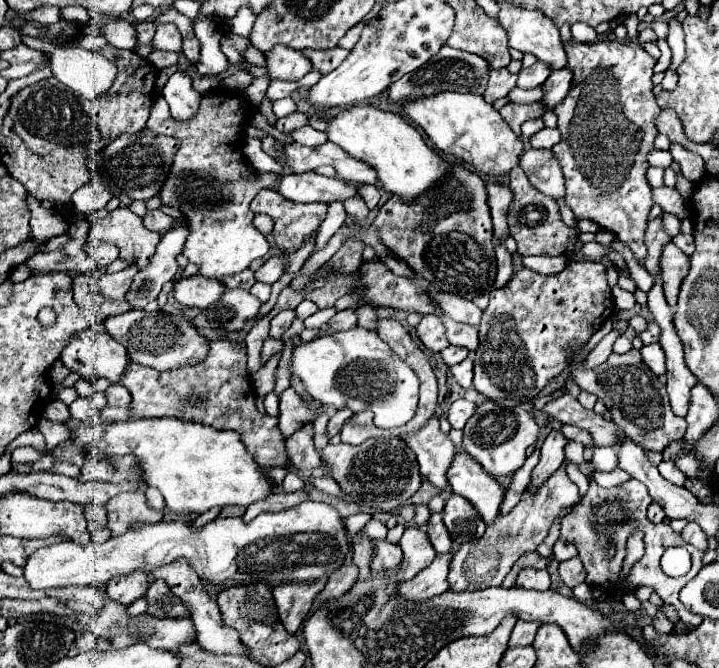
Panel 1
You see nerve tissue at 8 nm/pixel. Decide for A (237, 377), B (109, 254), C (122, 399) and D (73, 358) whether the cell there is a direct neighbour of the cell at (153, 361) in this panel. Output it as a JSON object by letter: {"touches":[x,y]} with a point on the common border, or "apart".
{"A":{"touches":[172,369]},"B":"apart","C":"apart","D":{"touches":[117,341]}}

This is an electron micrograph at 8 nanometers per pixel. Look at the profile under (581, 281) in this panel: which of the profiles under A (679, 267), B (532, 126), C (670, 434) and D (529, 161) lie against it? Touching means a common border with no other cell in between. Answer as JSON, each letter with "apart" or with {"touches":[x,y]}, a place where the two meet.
{"A":"apart","B":"apart","C":{"touches":[566,351]},"D":"apart"}

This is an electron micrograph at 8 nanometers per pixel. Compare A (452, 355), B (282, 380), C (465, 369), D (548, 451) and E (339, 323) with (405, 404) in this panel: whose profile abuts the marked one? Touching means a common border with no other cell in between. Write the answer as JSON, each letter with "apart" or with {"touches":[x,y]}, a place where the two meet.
{"A":"apart","B":{"touches":[289,362]},"C":"apart","D":"apart","E":{"touches":[341,330]}}

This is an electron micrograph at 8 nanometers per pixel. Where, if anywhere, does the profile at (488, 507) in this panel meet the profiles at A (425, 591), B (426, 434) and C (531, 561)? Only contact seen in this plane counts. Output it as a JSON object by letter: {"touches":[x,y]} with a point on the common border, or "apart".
{"A":"apart","B":{"touches":[450,465]},"C":"apart"}

